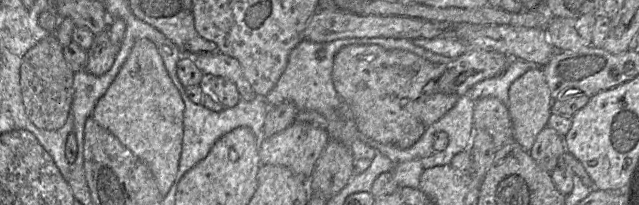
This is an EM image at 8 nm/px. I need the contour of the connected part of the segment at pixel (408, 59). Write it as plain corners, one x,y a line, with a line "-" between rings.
375,44
348,45
335,55
332,80
363,135
407,149
475,84
502,74
510,61
510,57
499,52
468,48
450,63
438,64
405,50
390,50

